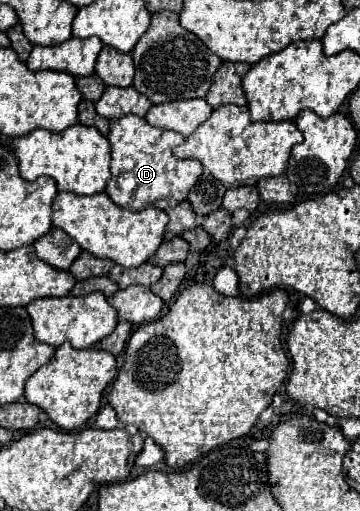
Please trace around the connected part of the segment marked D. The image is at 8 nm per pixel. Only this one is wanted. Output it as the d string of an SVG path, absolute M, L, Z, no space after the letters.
M140 116L118 118L110 124L110 132L106 138L112 148L112 176L106 182L106 194L122 208L138 212L148 206L162 210L178 206L186 200L186 194L202 174L202 164L198 160L180 160L172 154L172 148L184 142L182 134L166 128L148 126L146 120Z

